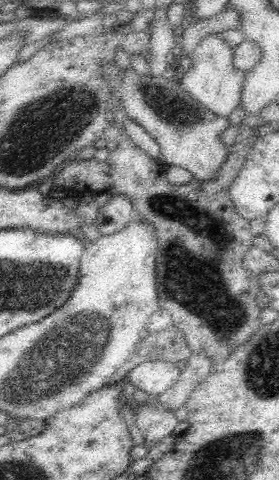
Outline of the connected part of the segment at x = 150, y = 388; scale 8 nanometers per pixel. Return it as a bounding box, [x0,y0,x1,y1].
[126,361,181,396]

